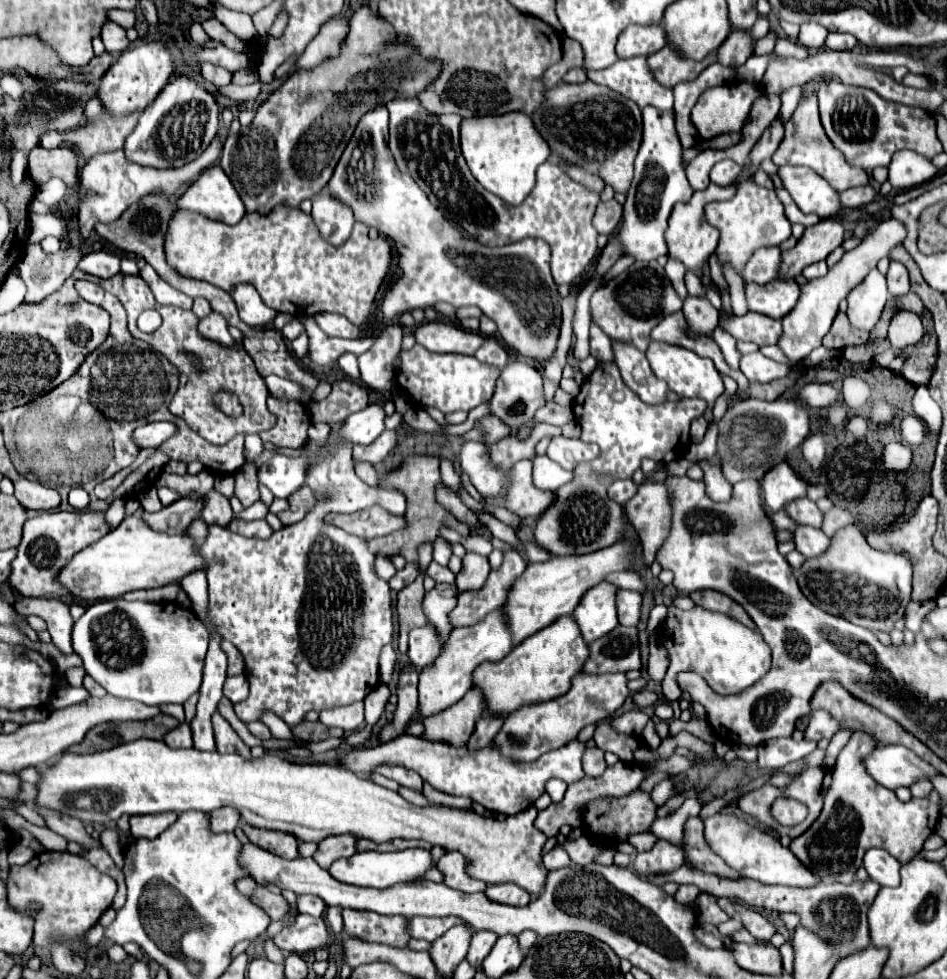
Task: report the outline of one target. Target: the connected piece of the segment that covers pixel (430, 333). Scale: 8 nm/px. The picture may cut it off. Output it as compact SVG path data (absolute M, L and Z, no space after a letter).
M427 322L415 328L417 344L429 348L431 352L455 352L455 354L475 354L485 342L485 336L475 332L465 332L457 326L445 322Z

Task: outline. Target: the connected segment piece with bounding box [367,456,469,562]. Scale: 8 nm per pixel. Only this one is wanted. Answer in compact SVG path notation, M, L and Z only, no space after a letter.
M411 456L411 458L407 458L407 462L405 462L399 470L391 472L391 474L387 474L387 476L383 476L383 478L379 478L379 488L381 488L381 486L397 488L397 490L401 490L401 492L407 496L407 506L409 506L409 508L407 508L407 512L405 512L405 518L409 520L409 526L407 526L405 530L393 532L393 534L389 534L389 536L381 536L381 538L369 540L367 546L369 546L369 550L371 550L374 555L393 557L399 554L399 556L405 556L409 562L413 562L413 560L417 560L417 546L423 544L423 542L435 540L435 538L437 538L437 530L439 530L439 526L443 526L443 524L455 528L455 530L461 532L463 536L469 535L467 524L459 522L449 510L445 510L445 508L437 502L437 498L435 498L437 484L441 484L439 460L437 460L437 458L431 458L431 456Z

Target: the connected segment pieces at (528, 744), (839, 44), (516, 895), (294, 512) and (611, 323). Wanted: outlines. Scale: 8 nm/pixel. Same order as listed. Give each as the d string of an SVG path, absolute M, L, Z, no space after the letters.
M579 672L573 678L571 690L559 698L537 702L537 704L525 704L511 712L505 718L505 724L501 732L495 738L495 744L501 748L503 756L509 756L513 760L537 760L537 756L565 746L569 740L577 738L577 734L587 724L597 724L605 718L611 718L615 710L623 706L623 702L629 698L627 688L627 676L625 674L585 674Z
M829 32L825 46L829 50L853 50L857 44L857 38L853 34L841 34L841 32Z
M499 884L499 886L487 886L485 894L495 900L495 902L501 902L501 904L509 904L509 906L527 906L531 896L525 894L525 890L517 884Z
M305 486L299 492L291 494L289 496L289 504L291 504L291 508L287 512L279 512L277 514L277 518L283 522L283 526L295 524L295 522L303 520L303 516L307 514L307 510L313 506L313 492L311 492L311 488Z
M635 262L591 296L591 318L611 340L629 342L645 352L651 328L661 322L663 316L681 310L681 304L665 270L657 262Z

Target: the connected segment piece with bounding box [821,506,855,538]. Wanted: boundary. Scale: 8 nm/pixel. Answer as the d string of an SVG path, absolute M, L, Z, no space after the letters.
M831 508L827 514L825 514L825 520L823 520L823 532L827 534L827 536L835 536L837 534L837 530L841 530L841 528L845 528L845 526L849 526L849 524L855 524L855 518L847 512L847 510L841 510L841 508Z

